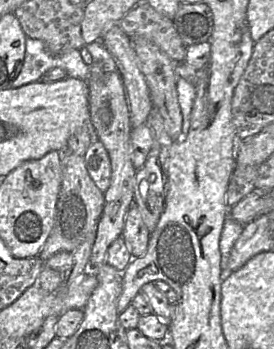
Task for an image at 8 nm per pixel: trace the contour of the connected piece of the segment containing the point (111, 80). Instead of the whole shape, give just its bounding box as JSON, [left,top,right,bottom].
[89,70,137,268]

